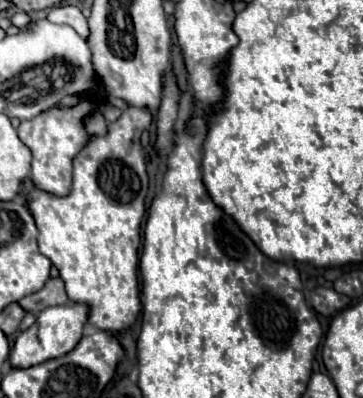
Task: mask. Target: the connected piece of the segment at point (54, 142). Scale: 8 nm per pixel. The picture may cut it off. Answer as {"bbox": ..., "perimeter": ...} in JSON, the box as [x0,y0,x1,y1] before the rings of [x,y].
{"bbox":[17,93,91,195],"perimeter":[[[85,93],[81,103],[71,109],[53,107],[19,125],[17,129],[19,139],[31,149],[31,155],[33,155],[31,181],[39,189],[55,193],[55,195],[63,195],[67,193],[67,189],[71,189],[71,161],[75,153],[79,153],[79,149],[83,149],[83,145],[87,143],[89,135],[83,129],[83,119],[89,115],[89,111],[91,111],[91,99]]]}

